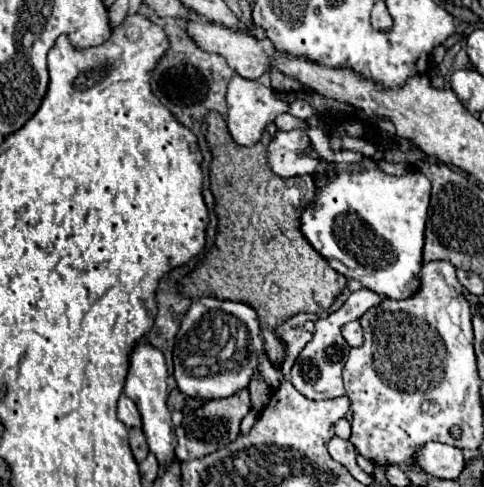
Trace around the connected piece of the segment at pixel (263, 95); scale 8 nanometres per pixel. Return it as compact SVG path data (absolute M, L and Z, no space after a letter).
M238 74L228 84L226 102L228 102L228 116L226 116L228 130L240 146L254 146L262 138L264 128L270 122L274 122L278 114L284 112L284 100L280 100L272 88L266 88L258 80L248 80Z

